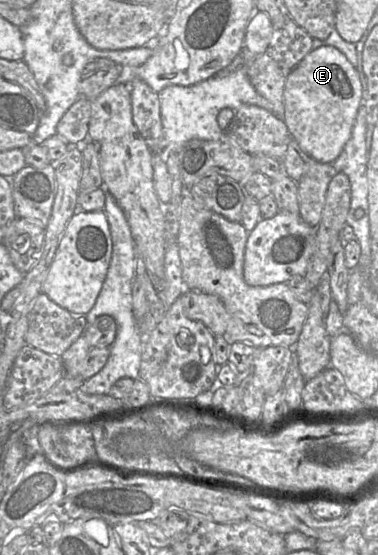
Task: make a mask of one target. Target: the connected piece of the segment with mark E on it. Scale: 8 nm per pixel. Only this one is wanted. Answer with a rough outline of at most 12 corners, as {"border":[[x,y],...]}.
{"border":[[336,47],[287,77],[283,121],[303,152],[332,164],[362,103]]}

